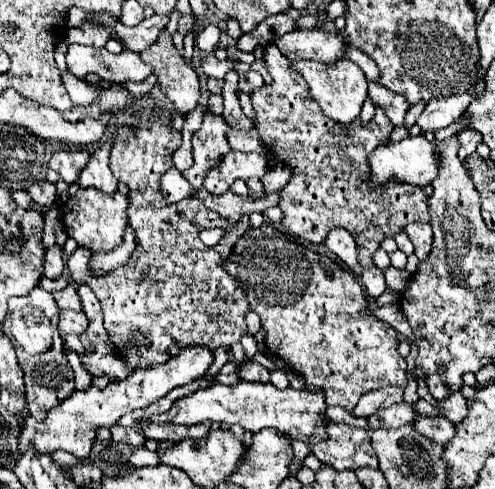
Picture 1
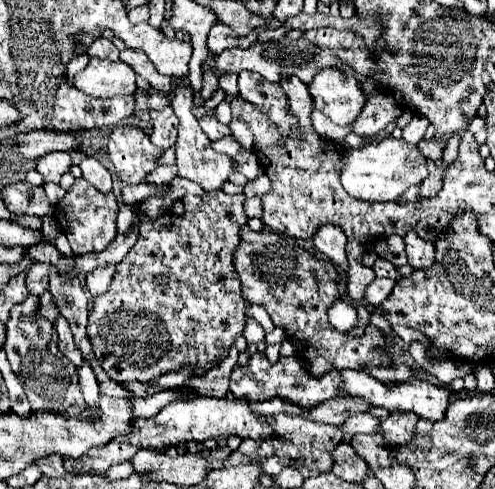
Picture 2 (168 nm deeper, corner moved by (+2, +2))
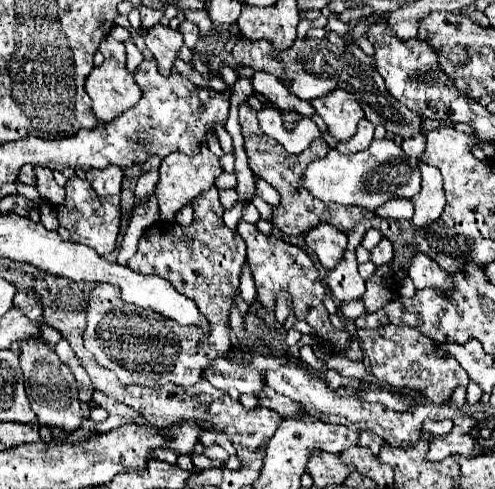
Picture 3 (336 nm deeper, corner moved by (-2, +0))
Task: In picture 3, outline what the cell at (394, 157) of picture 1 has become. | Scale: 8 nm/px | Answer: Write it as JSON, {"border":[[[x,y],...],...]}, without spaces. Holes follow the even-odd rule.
{"border":[[[375,139],[365,151],[355,155],[341,155],[331,149],[327,157],[311,161],[301,177],[303,187],[313,193],[313,197],[325,203],[337,203],[345,207],[361,207],[365,211],[375,211],[389,199],[407,197],[411,199],[421,189],[421,175],[417,161],[407,157],[403,149],[391,139]]]}

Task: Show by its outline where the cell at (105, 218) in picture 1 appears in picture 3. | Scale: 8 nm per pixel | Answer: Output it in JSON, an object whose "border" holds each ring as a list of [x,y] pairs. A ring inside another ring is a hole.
{"border":[[[73,177],[65,183],[65,203],[57,207],[59,223],[71,233],[71,239],[75,243],[87,245],[95,249],[99,255],[109,255],[115,249],[117,235],[119,235],[119,221],[121,221],[121,207],[119,207],[119,197],[97,197],[93,193],[93,187],[89,181],[81,181],[79,177]]]}

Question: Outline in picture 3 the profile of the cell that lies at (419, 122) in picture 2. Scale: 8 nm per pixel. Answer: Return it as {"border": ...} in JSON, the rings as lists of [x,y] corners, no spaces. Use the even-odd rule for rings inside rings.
{"border":[[[419,133],[417,137],[403,141],[403,143],[401,143],[401,147],[403,147],[403,151],[405,151],[409,157],[419,159],[419,157],[421,157],[421,153],[425,151],[425,135],[421,135],[421,133]]]}

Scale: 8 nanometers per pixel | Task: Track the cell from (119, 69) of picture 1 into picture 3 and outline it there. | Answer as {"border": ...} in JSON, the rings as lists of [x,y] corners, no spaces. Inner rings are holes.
{"border":[[[111,59],[89,73],[85,89],[93,101],[91,111],[99,123],[111,123],[141,99],[141,89],[133,75]]]}

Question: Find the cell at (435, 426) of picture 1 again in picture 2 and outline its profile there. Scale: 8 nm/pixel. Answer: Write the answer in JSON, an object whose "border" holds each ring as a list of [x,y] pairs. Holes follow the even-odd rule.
{"border":[[[391,413],[387,419],[381,421],[381,431],[387,439],[385,443],[403,445],[403,443],[413,441],[417,421],[419,417],[413,413]]]}

